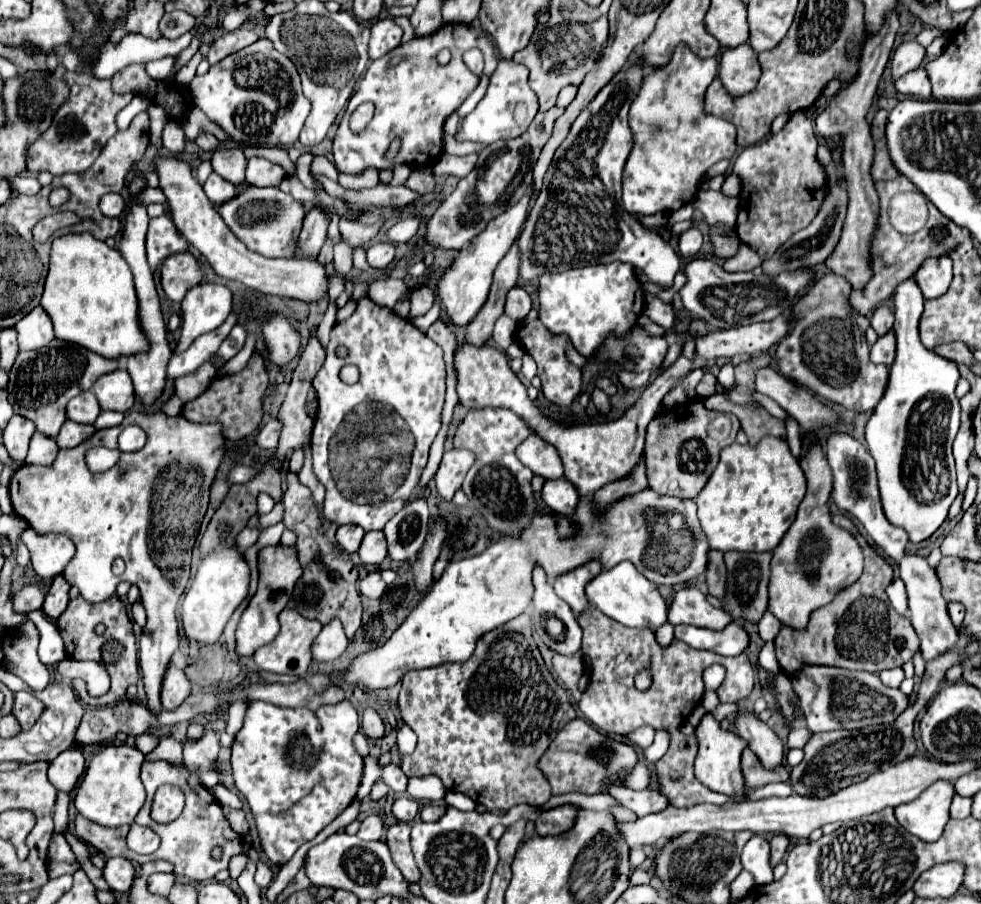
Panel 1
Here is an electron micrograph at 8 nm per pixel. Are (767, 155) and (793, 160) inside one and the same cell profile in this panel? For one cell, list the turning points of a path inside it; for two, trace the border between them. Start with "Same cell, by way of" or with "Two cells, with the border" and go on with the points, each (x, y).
Same cell, by way of (780, 153)

